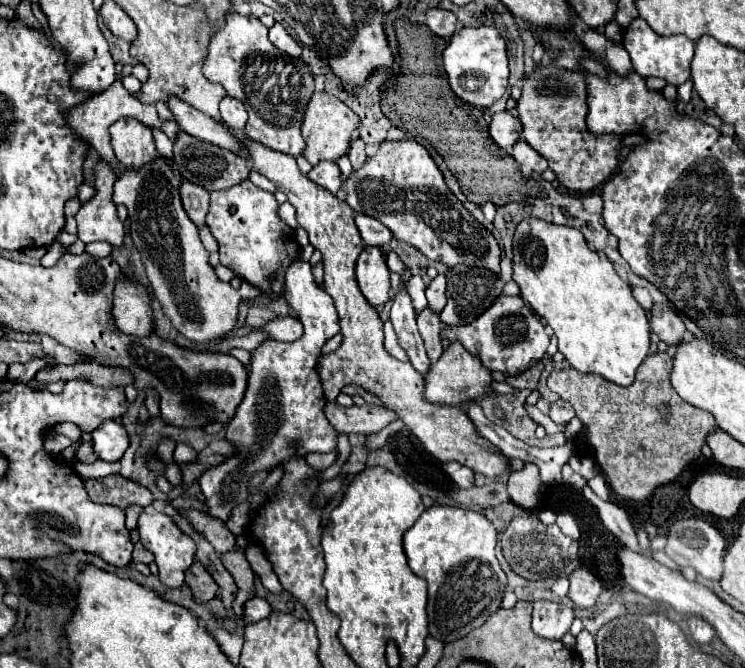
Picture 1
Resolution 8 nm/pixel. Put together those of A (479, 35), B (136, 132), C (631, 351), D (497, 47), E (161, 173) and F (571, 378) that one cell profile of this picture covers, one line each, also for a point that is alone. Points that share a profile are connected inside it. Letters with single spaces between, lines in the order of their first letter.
A D
B
C
E
F

